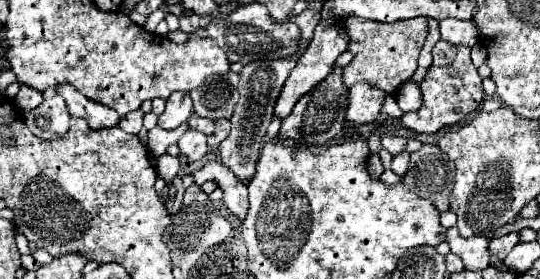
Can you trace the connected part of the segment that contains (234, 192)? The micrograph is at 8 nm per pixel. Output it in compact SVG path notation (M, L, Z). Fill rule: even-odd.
M209 161L199 171L195 171L193 177L195 183L205 183L207 179L215 179L223 191L225 207L239 219L245 219L249 209L247 185L243 185L243 181L235 181L231 169L225 169L225 165L219 165L219 161Z

